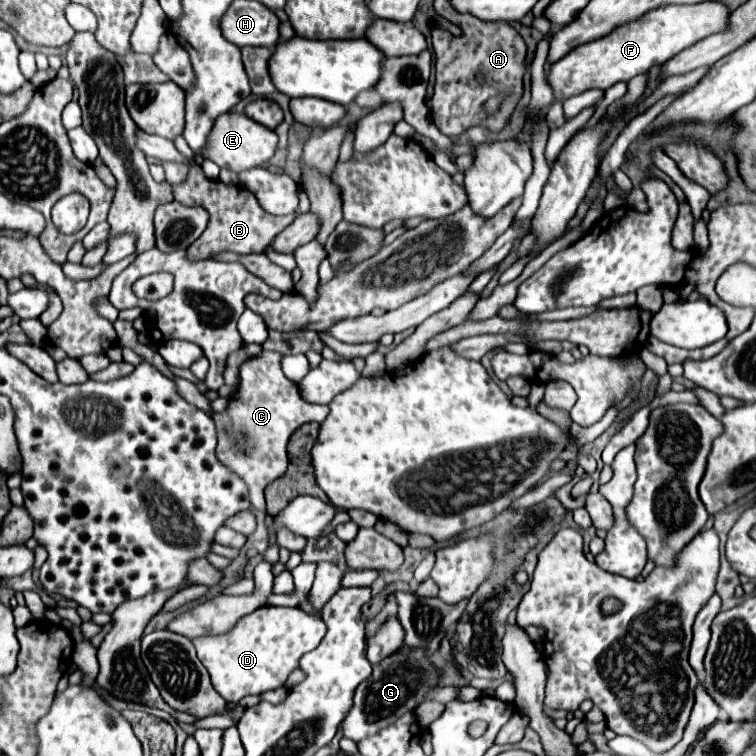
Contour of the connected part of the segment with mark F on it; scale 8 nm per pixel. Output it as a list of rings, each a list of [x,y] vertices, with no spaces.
[[[706,1],[694,5],[666,5],[648,11],[634,23],[614,29],[606,37],[584,43],[556,61],[550,69],[548,83],[562,99],[588,89],[608,89],[618,81],[628,83],[632,77],[646,73],[650,67],[662,65],[666,59],[674,57],[682,49],[694,45],[696,41],[720,33],[730,23],[730,9],[720,1]]]

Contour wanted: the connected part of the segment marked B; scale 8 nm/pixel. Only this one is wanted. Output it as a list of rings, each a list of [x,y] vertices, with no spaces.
[[[194,165],[188,173],[188,179],[180,185],[174,185],[174,199],[186,207],[204,207],[210,213],[210,223],[206,231],[186,249],[188,261],[206,261],[214,255],[220,255],[224,251],[238,253],[238,255],[250,255],[250,253],[264,253],[266,245],[284,231],[296,215],[266,215],[266,212],[258,205],[254,194],[246,188],[238,185],[226,185],[222,181],[210,181],[200,165]]]

